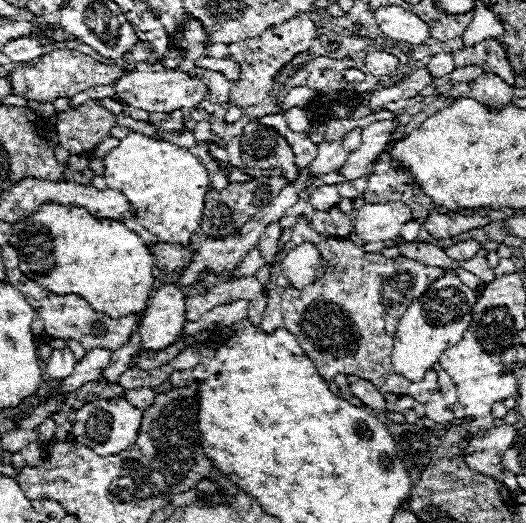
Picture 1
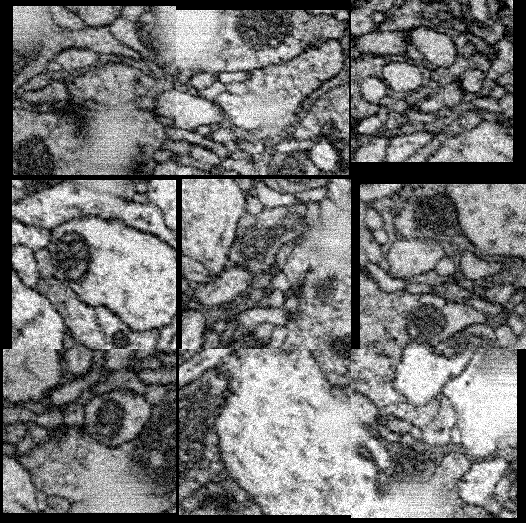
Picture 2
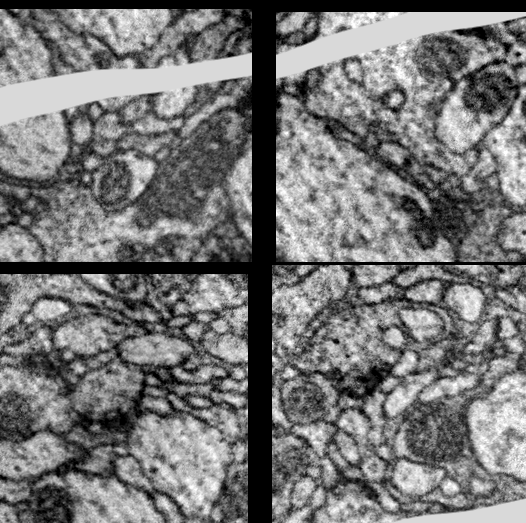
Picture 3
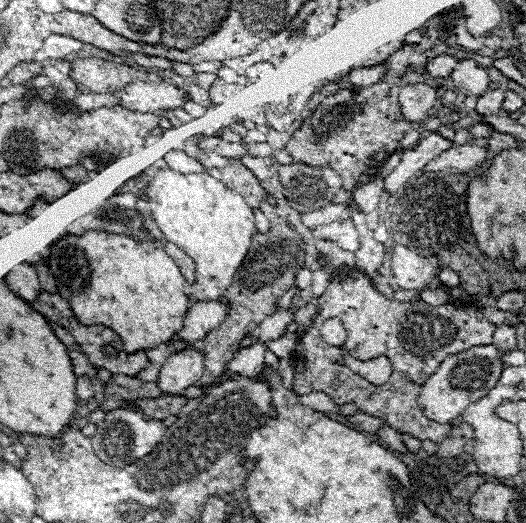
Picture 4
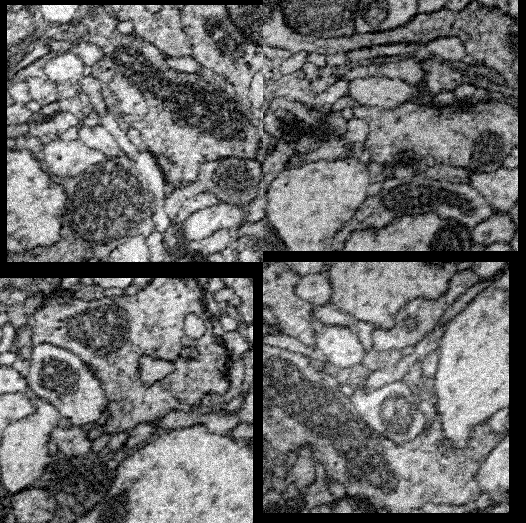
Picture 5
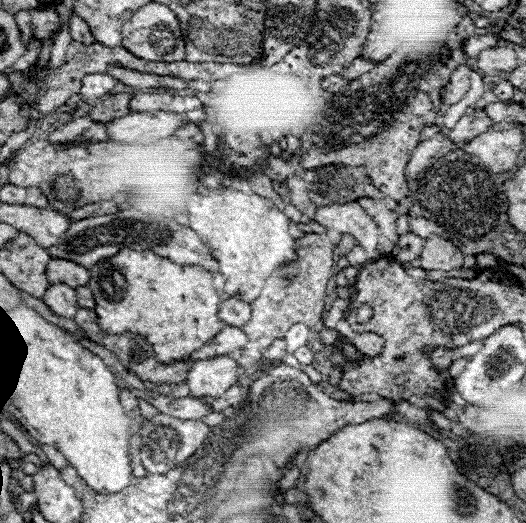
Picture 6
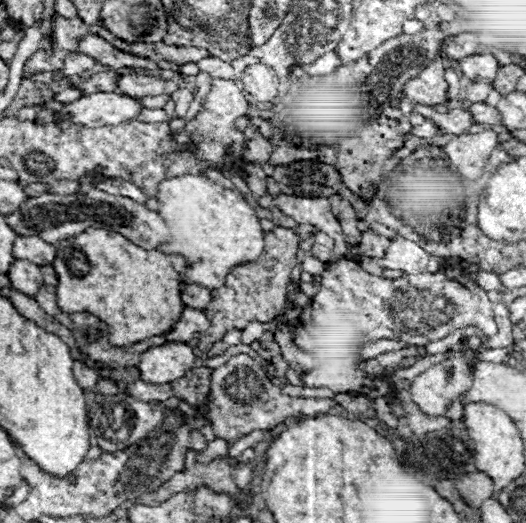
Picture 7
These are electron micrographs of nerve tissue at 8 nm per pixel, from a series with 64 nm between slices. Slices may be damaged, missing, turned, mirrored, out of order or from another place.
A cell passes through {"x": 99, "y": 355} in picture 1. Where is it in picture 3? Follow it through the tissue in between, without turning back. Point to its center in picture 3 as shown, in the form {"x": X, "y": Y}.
{"x": 131, "y": 113}

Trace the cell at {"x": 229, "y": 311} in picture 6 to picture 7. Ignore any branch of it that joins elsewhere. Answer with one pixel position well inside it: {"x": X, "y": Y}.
{"x": 195, "y": 296}

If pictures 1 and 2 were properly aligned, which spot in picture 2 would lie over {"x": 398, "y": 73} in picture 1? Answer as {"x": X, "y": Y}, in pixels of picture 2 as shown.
{"x": 419, "y": 90}

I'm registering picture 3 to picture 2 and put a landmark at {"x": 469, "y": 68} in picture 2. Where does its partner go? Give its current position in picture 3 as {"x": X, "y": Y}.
{"x": 493, "y": 319}

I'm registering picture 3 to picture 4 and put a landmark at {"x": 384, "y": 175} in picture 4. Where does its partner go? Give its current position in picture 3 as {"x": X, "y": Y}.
{"x": 386, "y": 393}

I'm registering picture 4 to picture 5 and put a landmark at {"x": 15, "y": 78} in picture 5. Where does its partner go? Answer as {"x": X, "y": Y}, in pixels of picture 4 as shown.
{"x": 524, "y": 87}

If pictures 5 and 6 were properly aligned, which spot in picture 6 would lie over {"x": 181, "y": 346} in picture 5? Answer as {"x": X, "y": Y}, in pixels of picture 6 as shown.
{"x": 377, "y": 335}

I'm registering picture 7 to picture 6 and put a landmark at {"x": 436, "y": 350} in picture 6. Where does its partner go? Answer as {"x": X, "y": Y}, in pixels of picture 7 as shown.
{"x": 392, "y": 350}

